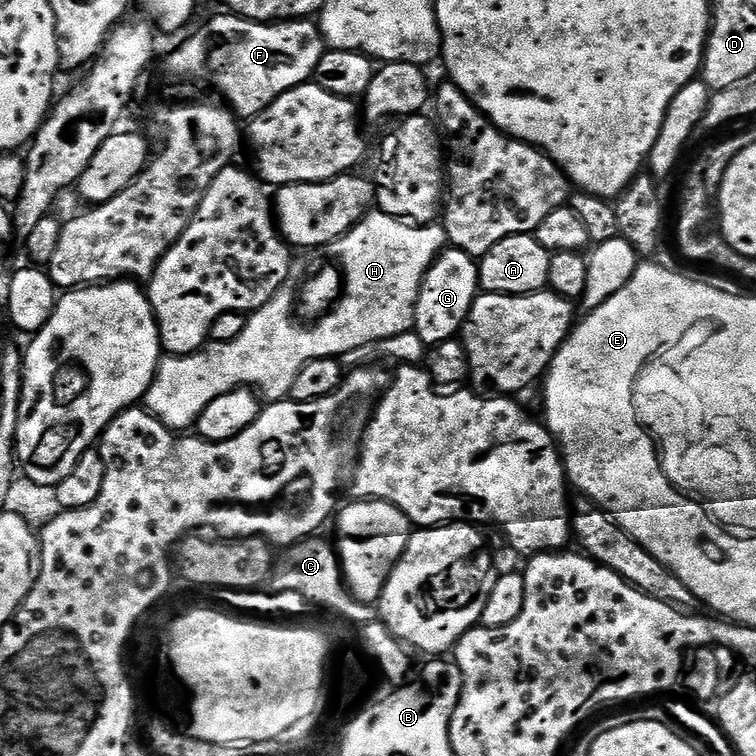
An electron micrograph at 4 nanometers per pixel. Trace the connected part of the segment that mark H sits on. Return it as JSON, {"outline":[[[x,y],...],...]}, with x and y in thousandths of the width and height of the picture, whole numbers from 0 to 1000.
{"outline":[[[501,278],[487,280],[452,316],[437,324],[438,332],[450,337],[447,349],[452,356],[452,390],[439,411],[417,426],[398,426],[394,422],[393,388],[385,386],[381,378],[368,382],[357,399],[324,422],[320,442],[315,442],[315,447],[276,452],[265,464],[245,471],[218,470],[206,485],[204,505],[190,522],[189,538],[220,565],[249,569],[258,562],[267,542],[283,532],[283,526],[294,526],[294,521],[304,521],[304,516],[311,513],[335,515],[354,532],[382,528],[389,500],[394,500],[394,489],[399,489],[405,479],[415,474],[451,474],[474,459],[488,459],[504,450],[546,438],[548,410],[556,380],[569,352],[591,323],[593,312],[586,295],[546,295]]]}

